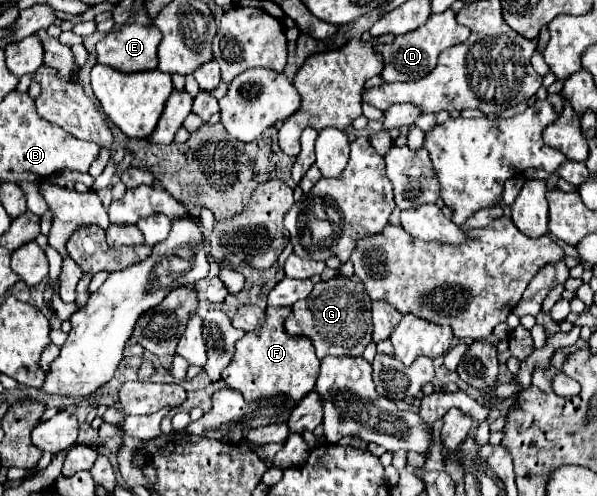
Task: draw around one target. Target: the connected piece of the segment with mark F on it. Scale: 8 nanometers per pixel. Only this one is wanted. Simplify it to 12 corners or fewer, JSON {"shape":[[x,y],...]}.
{"shape":[[291,307],[235,343],[223,381],[247,401],[313,391],[319,359],[283,329]]}

